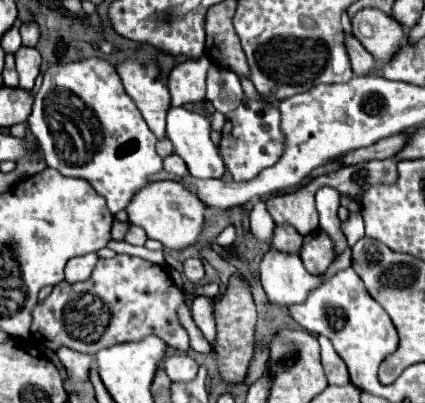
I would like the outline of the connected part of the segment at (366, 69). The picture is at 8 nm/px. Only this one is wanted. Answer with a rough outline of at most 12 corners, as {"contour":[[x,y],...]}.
{"contour":[[349,33],[345,47],[355,75],[371,75],[373,55]]}

